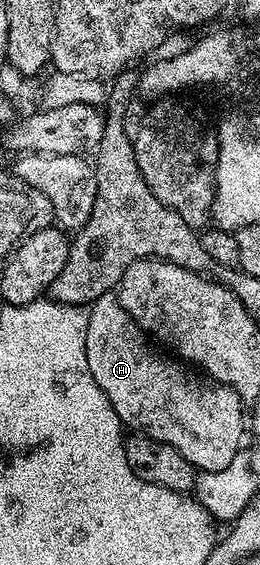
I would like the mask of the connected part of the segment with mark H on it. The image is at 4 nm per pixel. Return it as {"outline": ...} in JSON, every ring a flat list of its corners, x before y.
{"outline":[[117,292,105,293,100,295,100,299,90,302,86,318,88,371,92,371,92,379,96,379,100,391,104,391,121,424,135,434,172,447,195,470,210,473,210,405,198,405,200,389,186,389,186,385,192,385,192,379,198,378,199,374,187,368,181,360,169,361,161,357,153,349,155,346,148,340,147,334,130,318,128,311,124,311]]}

